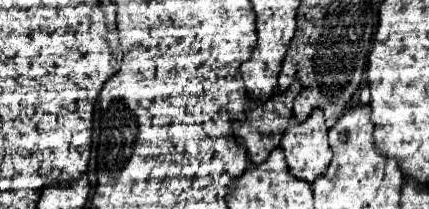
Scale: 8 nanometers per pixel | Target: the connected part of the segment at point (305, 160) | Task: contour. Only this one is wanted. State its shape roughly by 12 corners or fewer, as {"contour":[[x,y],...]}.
{"contour":[[323,113],[291,119],[281,149],[293,177],[313,183],[333,153]]}

